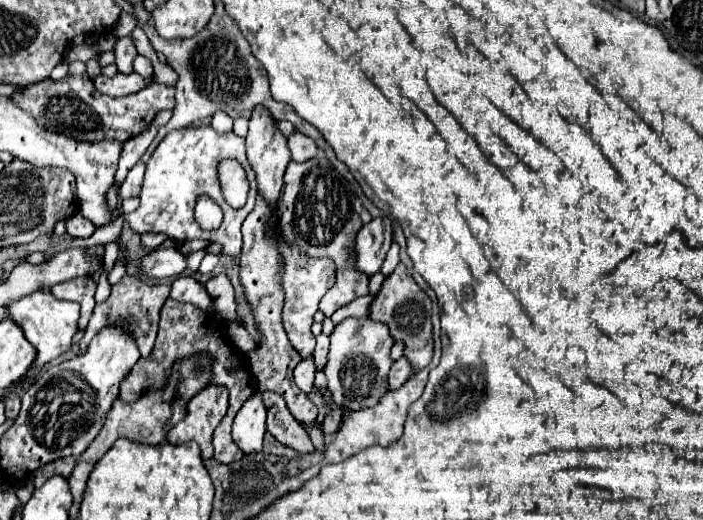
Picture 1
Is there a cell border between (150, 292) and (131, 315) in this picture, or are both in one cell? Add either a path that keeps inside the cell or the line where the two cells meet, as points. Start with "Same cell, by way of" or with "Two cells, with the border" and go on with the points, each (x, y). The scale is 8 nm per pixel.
Same cell, by way of (134, 297)

